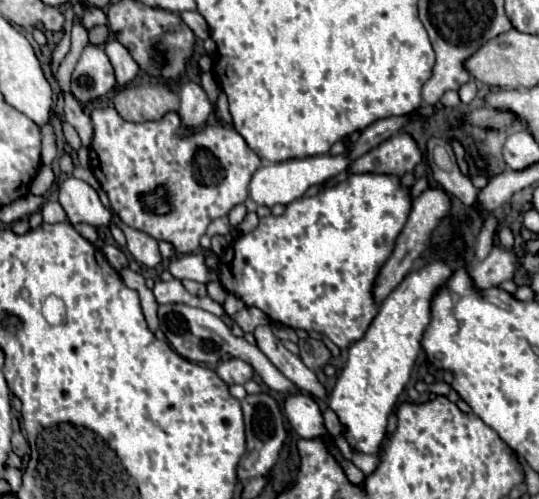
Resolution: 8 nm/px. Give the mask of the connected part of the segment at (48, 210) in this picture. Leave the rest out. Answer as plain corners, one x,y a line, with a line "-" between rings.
46,202
42,206
42,216
50,224
56,224
56,222
64,222
66,220
66,214
64,214
64,210
62,210
62,206
58,202

